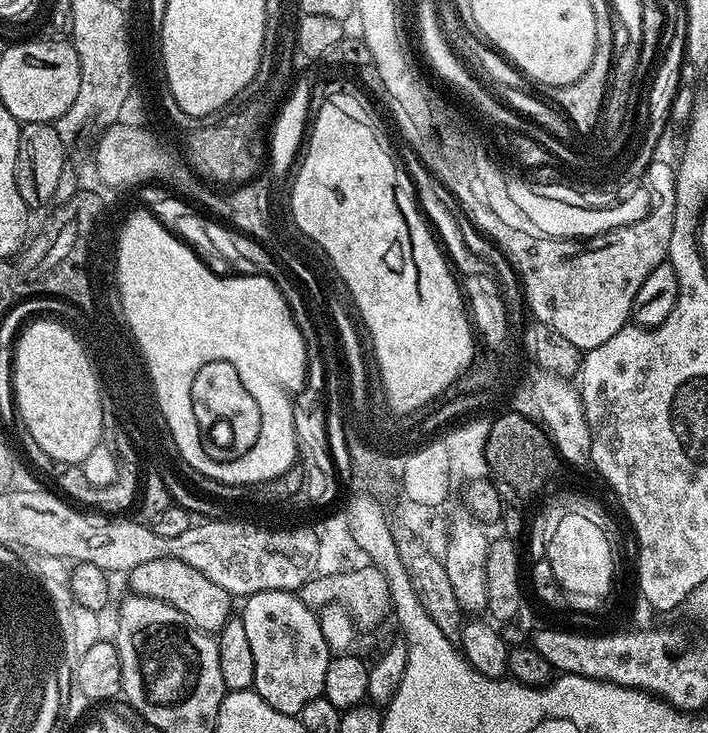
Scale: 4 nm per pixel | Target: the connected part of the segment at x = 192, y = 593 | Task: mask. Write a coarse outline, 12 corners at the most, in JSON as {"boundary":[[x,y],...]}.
{"boundary":[[174,558],[130,573],[131,591],[170,602],[192,625],[219,633],[231,592]]}

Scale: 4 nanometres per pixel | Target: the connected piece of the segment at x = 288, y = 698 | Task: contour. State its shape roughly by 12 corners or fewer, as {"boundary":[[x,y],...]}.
{"boundary":[[296,592],[243,601],[252,688],[299,717],[330,649]]}

